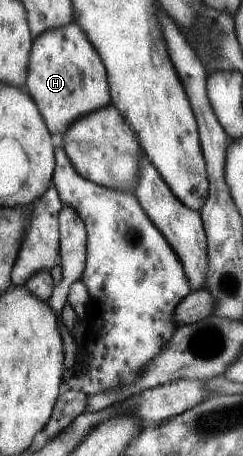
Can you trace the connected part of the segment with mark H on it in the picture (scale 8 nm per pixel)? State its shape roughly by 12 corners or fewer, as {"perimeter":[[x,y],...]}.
{"perimeter":[[77,23],[33,39],[24,85],[55,139],[111,103]]}

